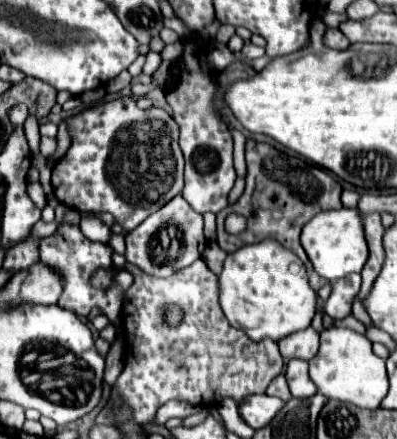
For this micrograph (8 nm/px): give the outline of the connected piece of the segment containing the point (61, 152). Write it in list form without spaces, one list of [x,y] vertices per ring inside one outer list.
[[[65,120],[61,121],[58,125],[58,133],[57,133],[57,148],[55,152],[51,155],[53,160],[52,165],[49,167],[52,169],[55,164],[65,155],[68,150],[71,140],[69,134],[67,133],[67,124]]]

